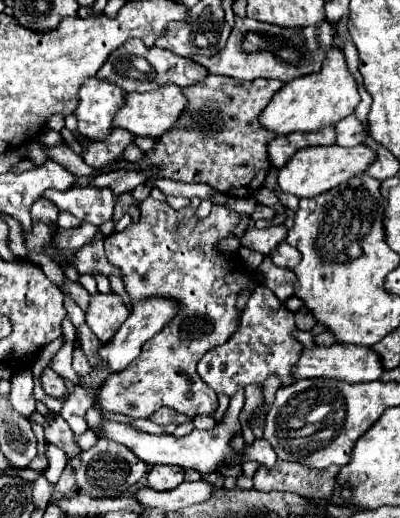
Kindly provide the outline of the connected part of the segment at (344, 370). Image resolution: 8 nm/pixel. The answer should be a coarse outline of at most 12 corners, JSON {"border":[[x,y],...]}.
{"border":[[361,345],[303,349],[295,379],[377,381],[379,355]]}

